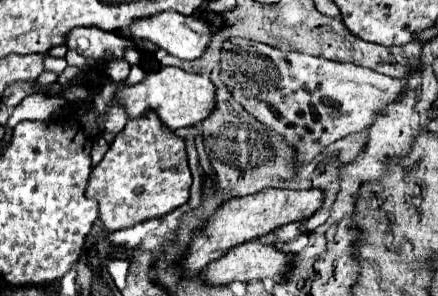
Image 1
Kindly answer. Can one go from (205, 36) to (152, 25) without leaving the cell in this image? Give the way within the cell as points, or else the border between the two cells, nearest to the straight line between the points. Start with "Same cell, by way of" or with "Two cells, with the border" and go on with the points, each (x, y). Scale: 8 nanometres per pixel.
Same cell, by way of (202, 42), (178, 40)

